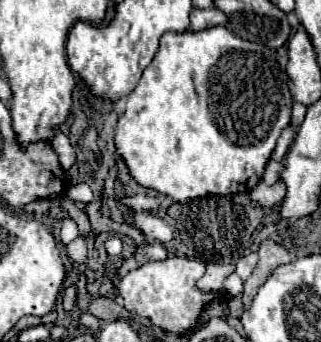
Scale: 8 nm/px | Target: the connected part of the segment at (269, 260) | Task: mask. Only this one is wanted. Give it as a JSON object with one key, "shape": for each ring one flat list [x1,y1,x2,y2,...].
{"shape":[[263,239,261,245,259,245,259,249,257,249,257,255,259,255,259,263,257,263,257,267,253,269,253,275,245,281,243,307,249,307,249,305,251,305,257,287,271,275,273,269,277,269,279,265,291,261,287,249,285,249,281,243,273,241,273,239]]}

